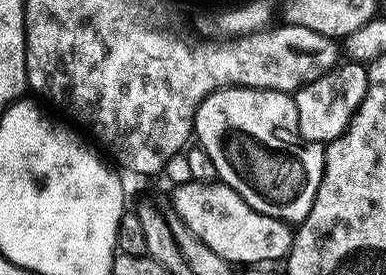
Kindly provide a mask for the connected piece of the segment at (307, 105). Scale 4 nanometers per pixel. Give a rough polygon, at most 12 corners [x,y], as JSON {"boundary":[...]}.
{"boundary":[[343,62],[294,93],[299,133],[330,142],[367,93],[367,68]]}

